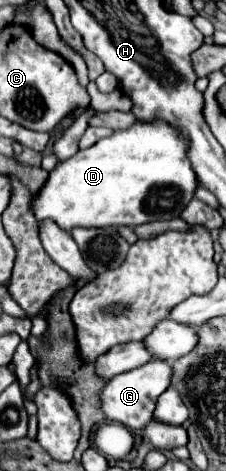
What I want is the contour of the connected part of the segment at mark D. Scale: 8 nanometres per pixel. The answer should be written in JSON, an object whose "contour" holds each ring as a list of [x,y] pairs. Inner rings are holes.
{"contour":[[[162,120],[156,122],[136,122],[128,130],[118,130],[108,138],[98,140],[86,150],[78,150],[72,158],[58,162],[58,166],[48,174],[46,184],[32,196],[32,210],[38,222],[52,220],[62,230],[72,228],[106,228],[106,226],[140,226],[156,220],[178,218],[180,212],[192,200],[196,190],[196,176],[186,158],[188,142],[184,134],[174,130]]]}

